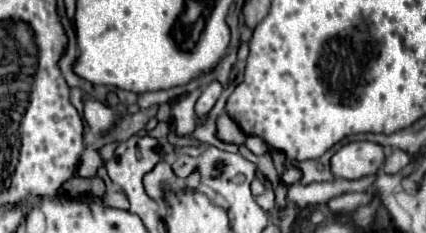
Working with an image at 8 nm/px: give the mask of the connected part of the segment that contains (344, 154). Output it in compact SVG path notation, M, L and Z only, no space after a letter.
M353 141L333 155L331 169L337 179L357 181L369 175L379 175L385 159L387 153L381 145L371 141Z

